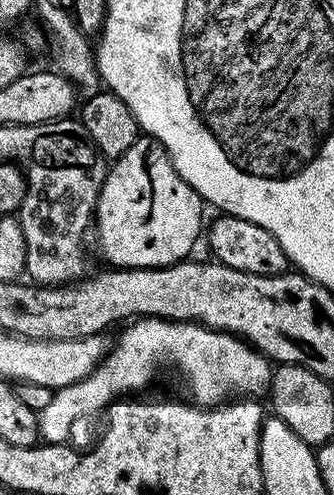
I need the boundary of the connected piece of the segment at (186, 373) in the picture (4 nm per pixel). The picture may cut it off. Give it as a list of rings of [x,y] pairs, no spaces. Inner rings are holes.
[[[148,316],[130,321],[125,328],[117,343],[87,377],[62,390],[52,391],[49,403],[37,416],[37,429],[46,443],[64,443],[73,430],[73,422],[79,421],[84,414],[92,410],[104,411],[109,403],[136,395],[133,393],[143,389],[156,376],[160,366],[177,370],[189,389],[188,397],[206,408],[220,406],[238,396],[261,396],[268,391],[274,372],[270,359],[236,334],[212,330],[200,322],[173,322],[168,318]]]

